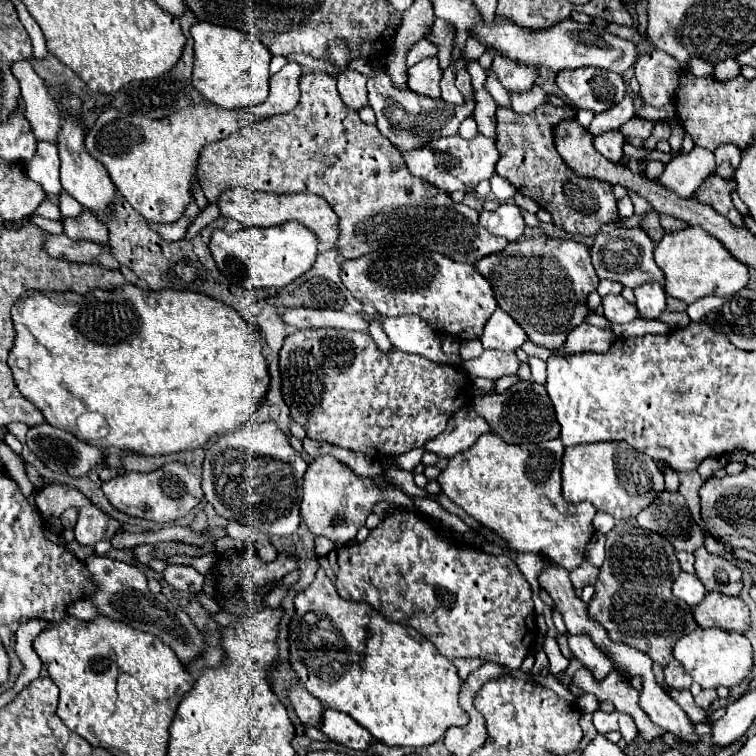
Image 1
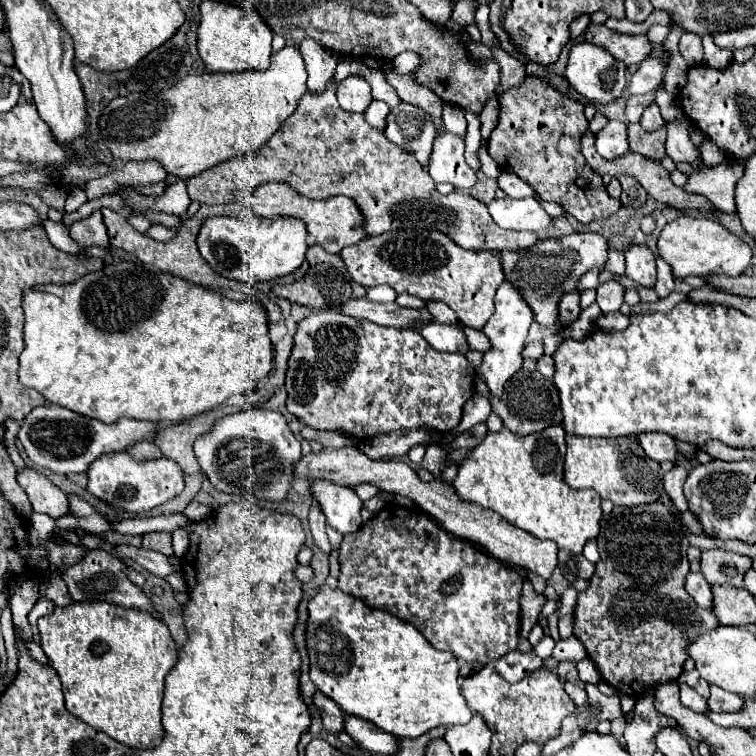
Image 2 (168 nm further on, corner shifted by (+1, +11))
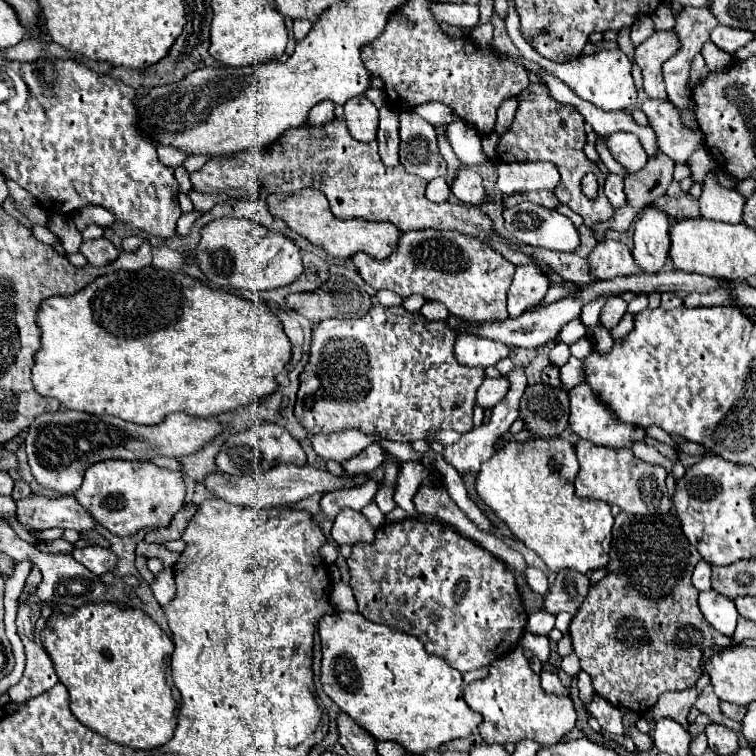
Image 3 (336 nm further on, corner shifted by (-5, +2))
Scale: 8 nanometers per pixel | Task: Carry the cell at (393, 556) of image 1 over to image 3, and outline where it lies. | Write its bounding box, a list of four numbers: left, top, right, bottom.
[346,518,526,672]

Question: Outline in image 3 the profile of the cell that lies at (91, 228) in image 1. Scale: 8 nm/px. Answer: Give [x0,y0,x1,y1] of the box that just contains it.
[80,238,118,266]

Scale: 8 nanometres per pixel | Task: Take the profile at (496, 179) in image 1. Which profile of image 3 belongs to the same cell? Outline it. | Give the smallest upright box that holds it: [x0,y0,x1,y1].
[446,118,500,166]

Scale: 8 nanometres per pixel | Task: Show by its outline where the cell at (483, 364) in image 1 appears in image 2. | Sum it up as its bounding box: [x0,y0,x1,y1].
[522,341,544,359]

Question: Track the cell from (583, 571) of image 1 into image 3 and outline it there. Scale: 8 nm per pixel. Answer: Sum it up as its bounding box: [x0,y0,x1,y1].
[542,568,590,616]

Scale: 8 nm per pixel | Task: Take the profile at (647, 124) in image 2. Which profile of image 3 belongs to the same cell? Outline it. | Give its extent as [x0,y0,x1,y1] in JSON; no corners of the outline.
[642,100,702,162]

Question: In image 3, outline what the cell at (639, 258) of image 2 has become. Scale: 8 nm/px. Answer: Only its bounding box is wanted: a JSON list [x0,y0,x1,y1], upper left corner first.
[632,210,670,274]

